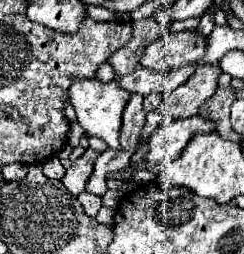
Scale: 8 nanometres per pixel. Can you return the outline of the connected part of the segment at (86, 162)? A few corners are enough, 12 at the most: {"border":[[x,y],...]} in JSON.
{"border":[[86,149],[62,177],[72,195],[84,191],[100,153]]}

